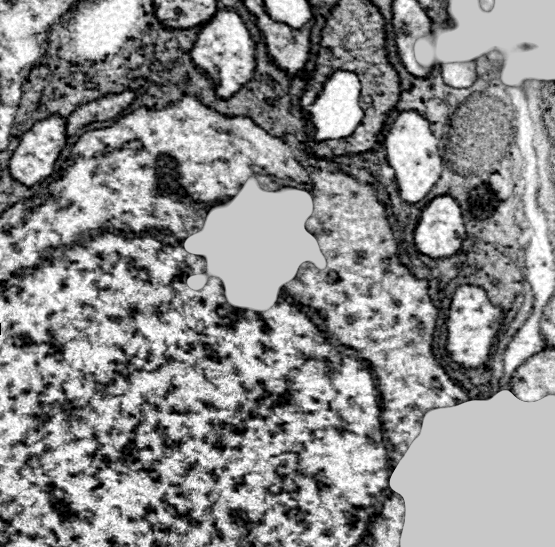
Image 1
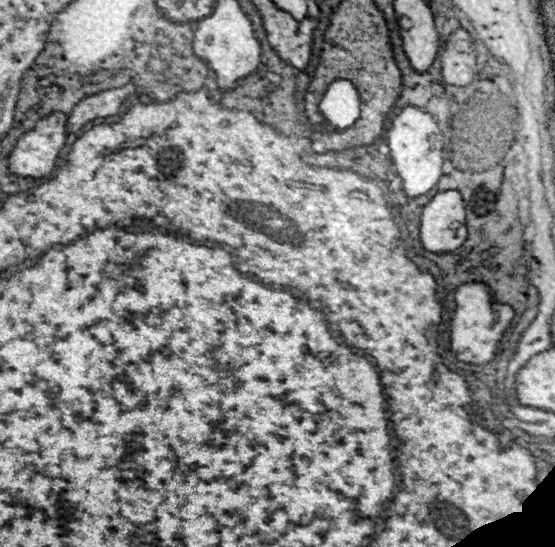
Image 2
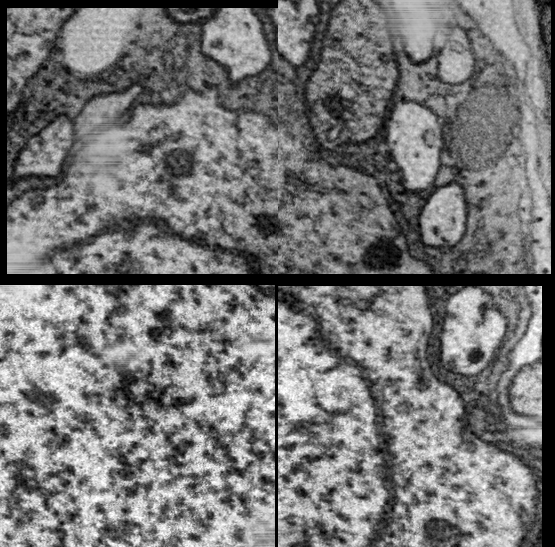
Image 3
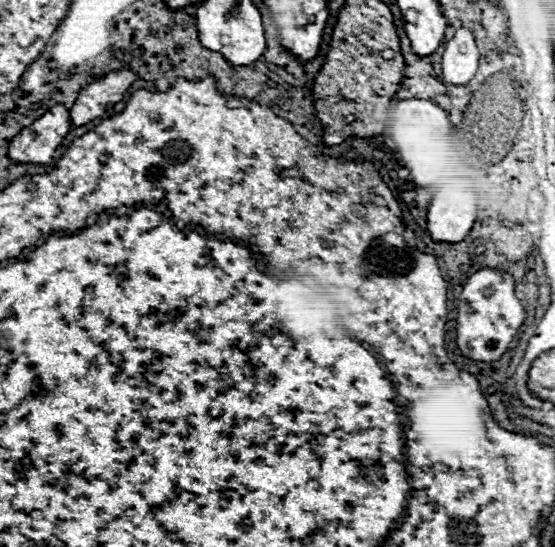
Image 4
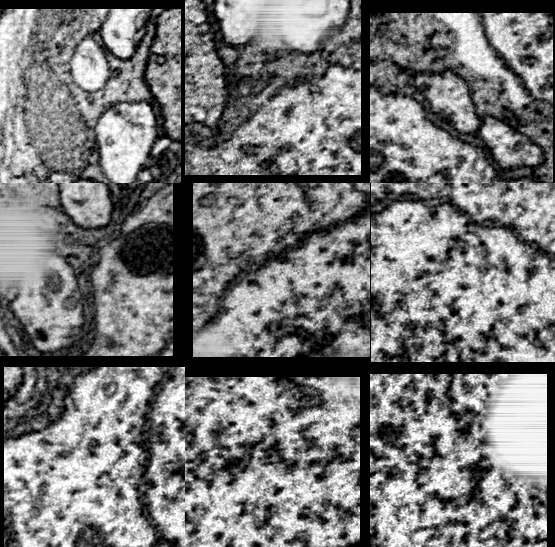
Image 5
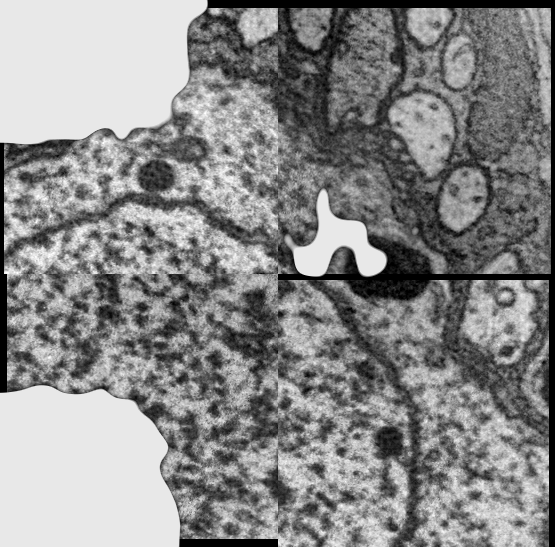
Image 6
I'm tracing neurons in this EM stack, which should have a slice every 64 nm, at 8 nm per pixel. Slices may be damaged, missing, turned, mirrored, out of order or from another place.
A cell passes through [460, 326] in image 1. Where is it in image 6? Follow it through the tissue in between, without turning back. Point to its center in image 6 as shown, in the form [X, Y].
[501, 333]

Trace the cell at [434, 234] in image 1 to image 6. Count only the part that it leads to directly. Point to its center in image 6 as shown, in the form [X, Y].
[466, 193]

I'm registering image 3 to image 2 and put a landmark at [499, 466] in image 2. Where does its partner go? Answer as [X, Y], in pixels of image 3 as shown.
[486, 478]

